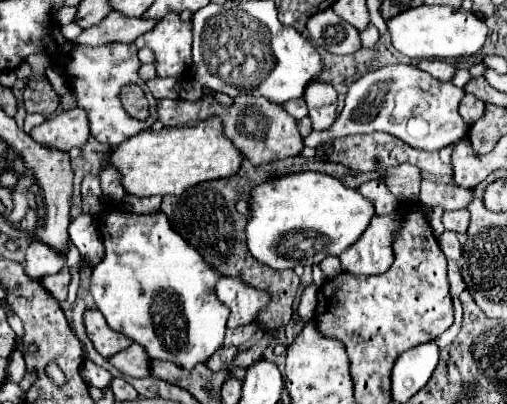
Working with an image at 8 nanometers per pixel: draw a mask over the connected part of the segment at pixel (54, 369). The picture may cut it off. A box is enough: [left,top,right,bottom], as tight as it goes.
[44,362,66,386]

